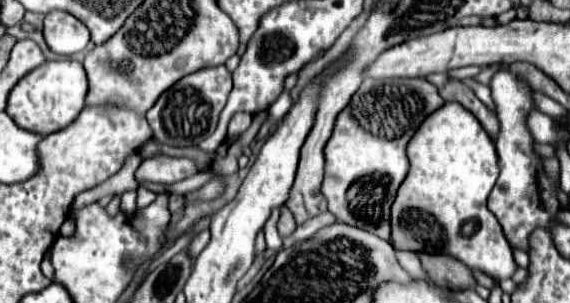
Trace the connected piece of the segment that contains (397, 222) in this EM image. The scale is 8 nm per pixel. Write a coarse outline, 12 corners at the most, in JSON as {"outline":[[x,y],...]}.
{"outline":[[463,105],[407,145],[393,247],[445,253],[493,279],[517,265],[477,217],[499,175]]}

